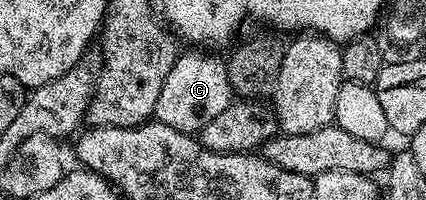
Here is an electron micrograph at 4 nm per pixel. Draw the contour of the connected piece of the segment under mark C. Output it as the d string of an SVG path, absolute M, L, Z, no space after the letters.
M208 51L181 52L176 58L174 67L170 67L170 75L166 75L166 83L162 83L162 92L158 94L158 103L154 114L155 120L166 123L166 127L174 127L174 131L182 131L189 135L199 134L206 123L232 104L234 94L228 78L228 67Z

